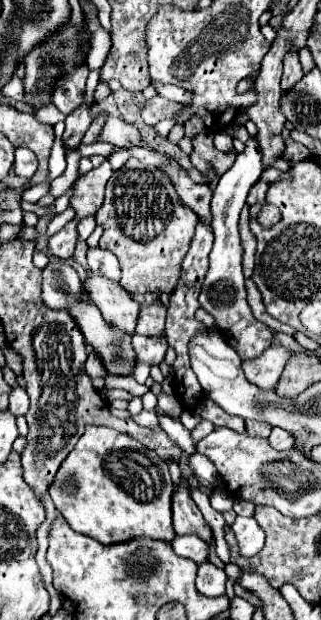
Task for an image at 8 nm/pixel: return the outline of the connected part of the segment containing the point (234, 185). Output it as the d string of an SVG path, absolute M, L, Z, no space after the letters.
M251 138L241 154L237 154L235 164L221 176L213 198L211 198L211 228L215 232L215 244L209 254L209 270L201 286L199 304L203 310L207 310L217 324L219 334L237 350L241 360L253 360L261 356L271 344L273 344L273 332L255 316L251 314L251 308L245 298L245 276L241 272L241 258L243 258L243 246L239 238L239 212L245 206L245 198L249 188L259 180L263 172L261 162L261 148L257 146L255 138Z

